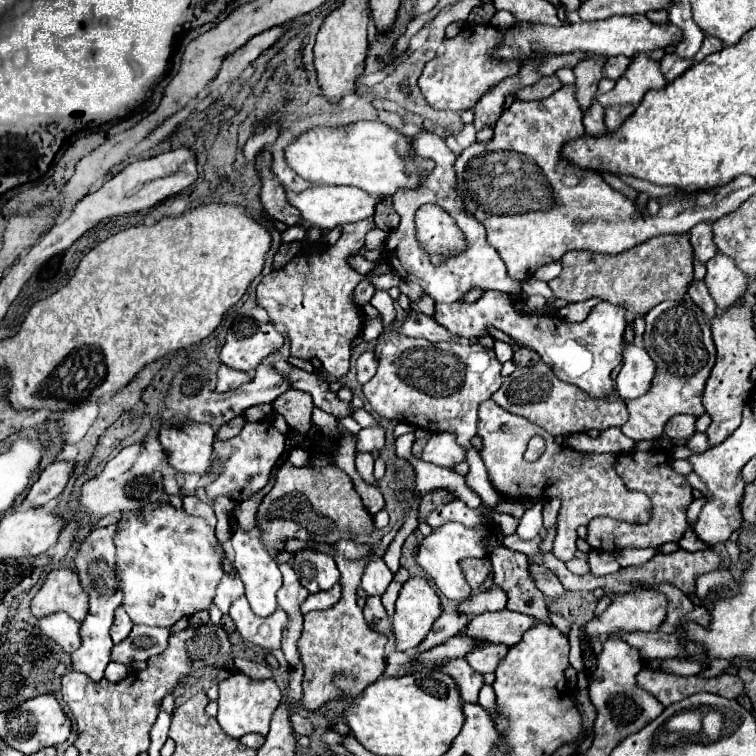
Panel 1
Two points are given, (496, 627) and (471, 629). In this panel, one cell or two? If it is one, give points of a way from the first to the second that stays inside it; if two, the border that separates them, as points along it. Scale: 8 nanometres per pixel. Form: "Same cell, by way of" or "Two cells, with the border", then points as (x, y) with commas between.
Same cell, by way of (485, 633)

